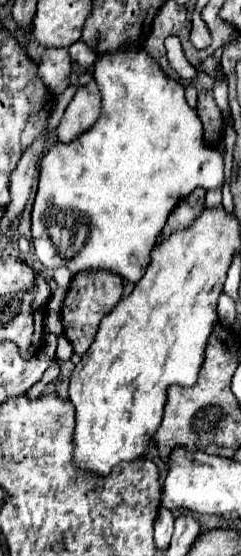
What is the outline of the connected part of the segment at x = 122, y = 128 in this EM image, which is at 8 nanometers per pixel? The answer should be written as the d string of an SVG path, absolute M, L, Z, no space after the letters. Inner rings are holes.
M128 46L118 52L99 55L93 68L94 80L104 100L102 112L100 112L96 124L88 132L84 132L84 136L78 136L72 144L54 144L44 154L42 168L40 168L38 194L36 194L36 202L34 202L34 210L32 210L32 244L34 244L34 252L36 252L38 260L46 268L66 266L74 274L82 272L82 270L108 270L108 272L118 274L122 280L138 282L150 264L150 252L156 244L156 236L164 228L164 224L166 224L170 212L176 208L176 204L180 200L184 200L190 192L194 192L196 188L212 190L212 188L220 188L224 184L224 156L218 154L218 150L204 140L202 122L200 122L196 110L192 110L188 106L188 102L184 98L184 86L178 80L168 78L158 68L158 64L152 64L152 60L148 60L148 54L144 52L144 48L136 49L134 46Z

